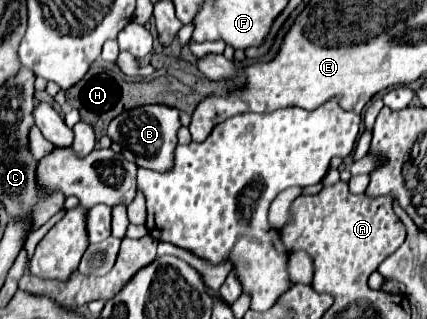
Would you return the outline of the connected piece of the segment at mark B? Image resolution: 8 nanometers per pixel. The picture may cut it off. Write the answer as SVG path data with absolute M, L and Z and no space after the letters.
M141 106L135 110L127 110L111 120L109 138L121 146L121 154L135 162L141 168L149 168L155 172L167 172L173 168L173 152L177 146L177 130L181 128L179 112L169 106Z

